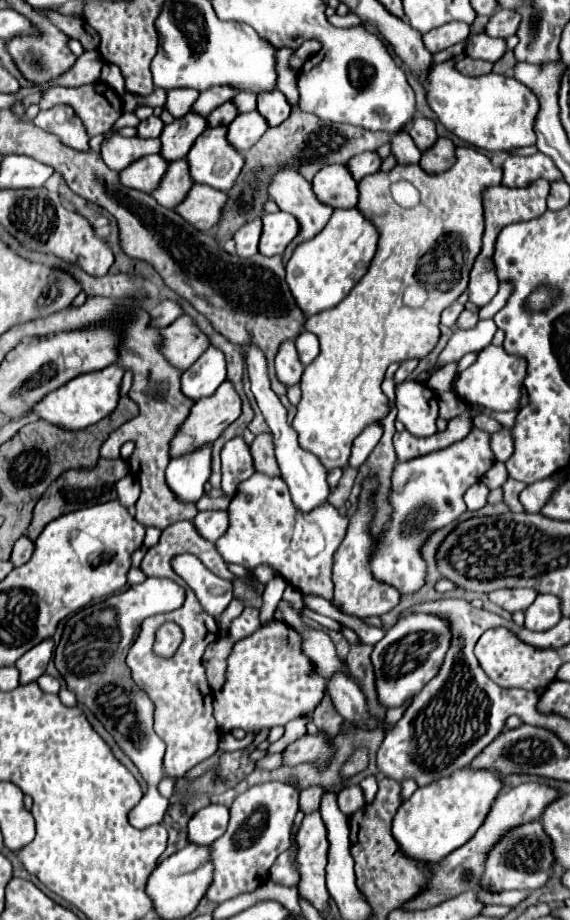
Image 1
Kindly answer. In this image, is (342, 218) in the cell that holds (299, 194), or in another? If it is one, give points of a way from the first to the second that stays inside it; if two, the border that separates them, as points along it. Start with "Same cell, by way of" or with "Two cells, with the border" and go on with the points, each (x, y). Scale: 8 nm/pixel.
Two cells, with the border (285, 264), (288, 262), (289, 256), (292, 256), (298, 243), (303, 243), (320, 233), (330, 220), (334, 209)

